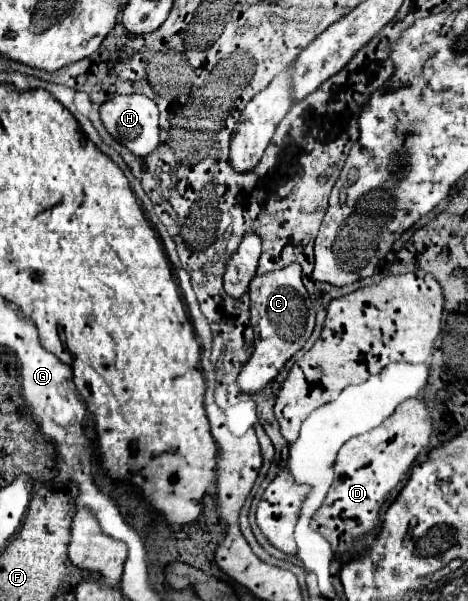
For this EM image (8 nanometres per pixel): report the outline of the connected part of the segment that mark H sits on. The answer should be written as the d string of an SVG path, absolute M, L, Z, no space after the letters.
M116 95L102 103L100 107L100 119L106 127L106 131L128 151L132 151L138 157L144 157L152 153L152 149L158 147L158 107L152 99L146 95Z

